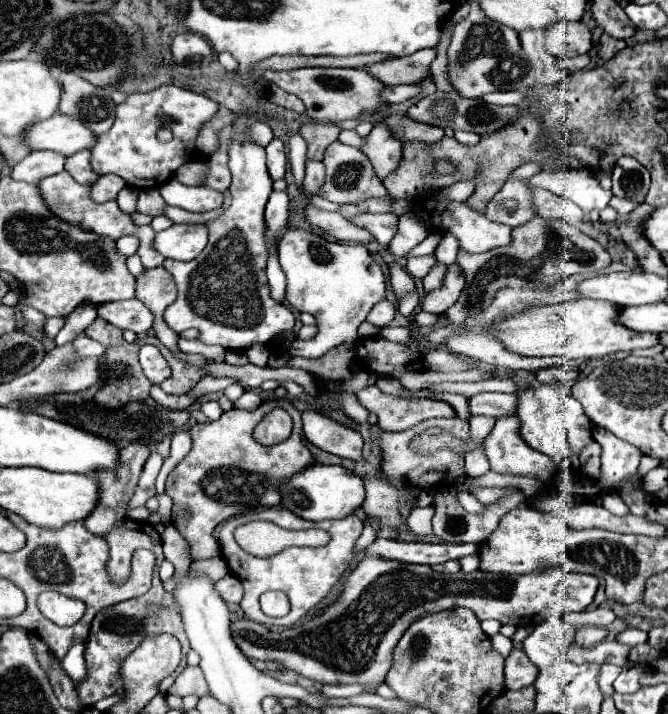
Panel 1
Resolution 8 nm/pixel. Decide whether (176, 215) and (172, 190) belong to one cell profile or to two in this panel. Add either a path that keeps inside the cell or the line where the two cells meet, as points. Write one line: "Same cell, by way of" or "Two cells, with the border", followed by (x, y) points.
Two cells, with the border (166, 204), (193, 213), (206, 213), (214, 210), (219, 210)

